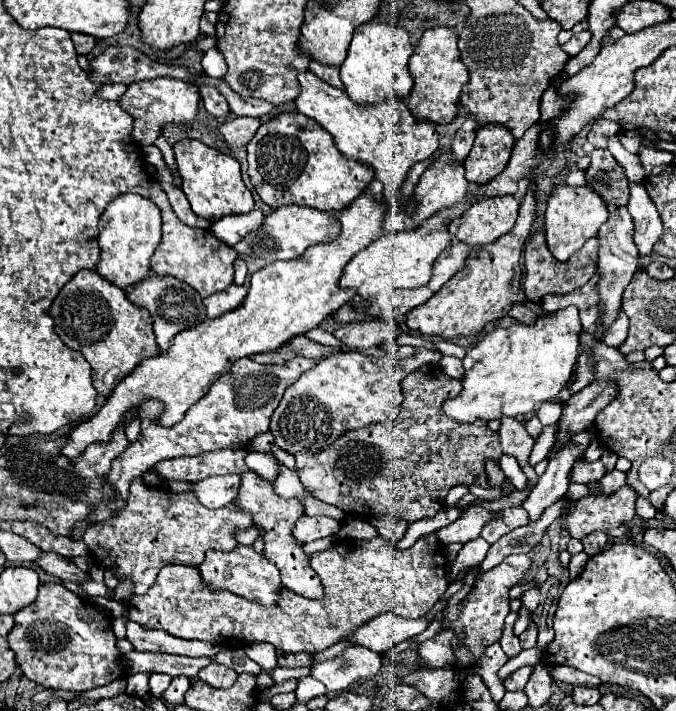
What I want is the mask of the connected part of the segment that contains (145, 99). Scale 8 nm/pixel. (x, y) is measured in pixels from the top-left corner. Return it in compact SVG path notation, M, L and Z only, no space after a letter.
M161 76L161 78L153 78L153 80L143 80L143 82L131 82L127 86L125 96L119 100L119 104L135 120L133 122L133 138L139 144L149 146L149 144L155 142L155 138L159 136L159 132L165 124L169 124L169 122L185 124L185 122L191 122L197 116L199 92L193 84L187 84L185 80Z

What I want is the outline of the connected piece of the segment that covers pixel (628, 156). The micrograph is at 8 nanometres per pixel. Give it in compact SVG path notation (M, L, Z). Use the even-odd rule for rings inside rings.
M613 138L609 142L609 152L611 156L617 160L617 164L625 170L625 176L629 182L643 182L645 174L643 174L643 168L641 168L641 162L639 162L639 156L627 152L617 138Z

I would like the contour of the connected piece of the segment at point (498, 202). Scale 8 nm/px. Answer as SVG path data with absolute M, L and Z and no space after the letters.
M513 196L479 200L459 220L449 224L449 234L469 246L485 246L507 234L517 220L519 202Z

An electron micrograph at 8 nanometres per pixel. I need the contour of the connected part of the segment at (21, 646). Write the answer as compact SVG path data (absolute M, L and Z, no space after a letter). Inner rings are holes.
M41 584L35 602L13 614L13 620L15 626L7 634L7 642L23 674L37 686L83 692L125 676L121 670L123 654L115 646L111 616L107 618L107 614L63 588L63 584Z

